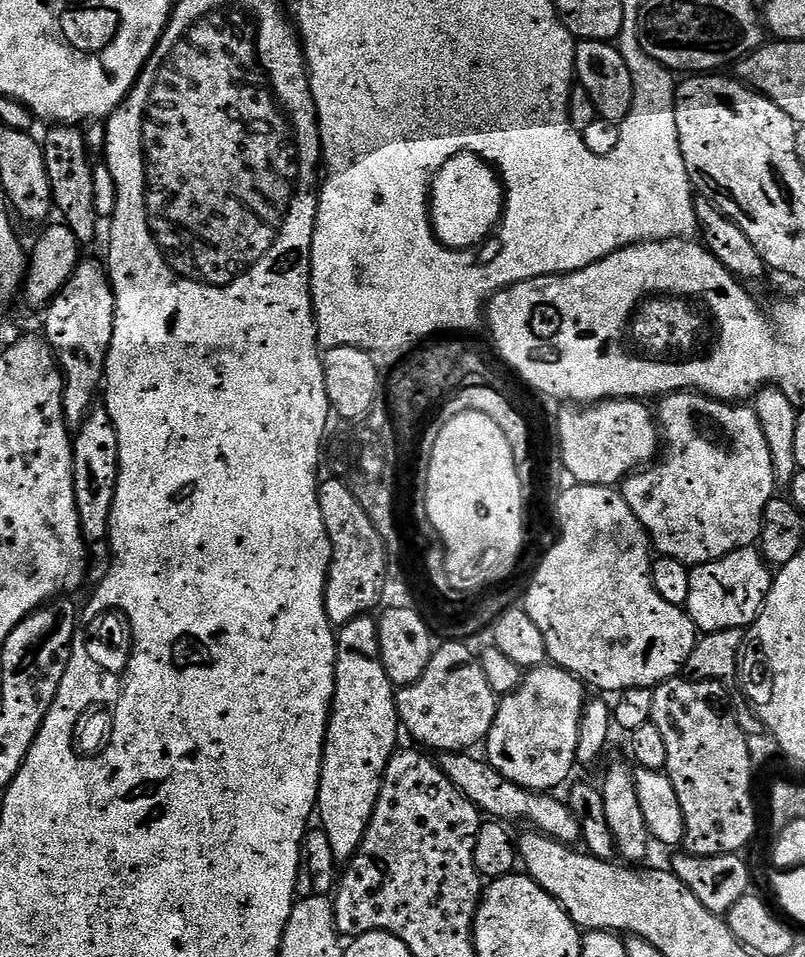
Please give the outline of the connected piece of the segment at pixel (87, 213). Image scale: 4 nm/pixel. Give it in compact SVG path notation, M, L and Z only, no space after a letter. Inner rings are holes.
M55 125L42 140L43 150L45 154L45 164L48 172L48 178L51 182L51 194L53 207L63 215L63 223L68 225L68 228L73 230L74 236L78 238L82 246L88 246L96 238L98 223L100 217L94 210L94 182L93 182L93 165L89 162L90 151L86 144L85 133L75 125Z

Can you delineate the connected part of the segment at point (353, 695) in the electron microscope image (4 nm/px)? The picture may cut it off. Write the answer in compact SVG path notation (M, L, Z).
M371 615L354 618L354 622L343 625L336 637L336 689L332 695L332 710L328 718L328 729L324 739L324 757L320 767L320 793L318 805L319 827L330 840L337 862L347 862L360 848L362 838L368 829L370 818L376 809L380 781L390 758L398 751L396 744L402 737L400 715L396 709L397 689L390 682L380 661L378 626Z

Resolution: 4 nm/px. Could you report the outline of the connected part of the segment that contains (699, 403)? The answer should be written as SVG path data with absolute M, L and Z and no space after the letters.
M695 390L670 392L659 404L658 427L666 451L654 466L632 473L622 485L624 501L634 510L638 522L642 522L655 551L660 556L695 566L753 547L760 539L766 506L778 491L770 446L766 446L766 434L762 434L762 422L755 407L714 400Z

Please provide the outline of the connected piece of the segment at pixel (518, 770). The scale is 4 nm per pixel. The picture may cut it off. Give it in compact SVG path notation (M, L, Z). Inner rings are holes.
M533 668L516 690L503 697L486 741L486 759L510 782L533 792L556 790L577 767L578 726L586 703L586 685L566 669Z

